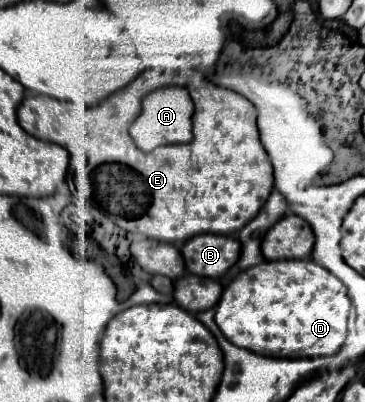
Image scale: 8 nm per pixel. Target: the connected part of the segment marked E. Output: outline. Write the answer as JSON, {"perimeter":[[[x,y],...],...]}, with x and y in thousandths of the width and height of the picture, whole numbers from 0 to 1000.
{"perimeter":[[[405,172],[384,182],[384,192],[373,192],[362,206],[351,206],[340,221],[307,231],[296,246],[285,246],[274,261],[252,271],[203,271],[203,256],[192,251],[159,251],[132,236],[82,236],[49,266],[49,306],[88,341],[170,361],[197,391],[225,386],[241,405],[236,415],[247,425],[263,505],[323,565],[345,575],[389,580],[400,590],[460,604],[515,600],[542,580],[630,585],[658,575],[712,525],[723,495],[734,495],[751,465],[745,410],[734,400],[734,386],[723,381],[718,356],[707,351],[696,261],[674,241],[630,221],[592,216],[586,206],[564,201],[559,187],[532,182],[510,211],[537,266],[526,291],[532,351],[510,361],[433,366],[411,381],[395,381],[367,361],[351,316],[384,286],[395,236],[422,226],[422,216],[444,216],[438,192],[444,192],[438,177]]]}

